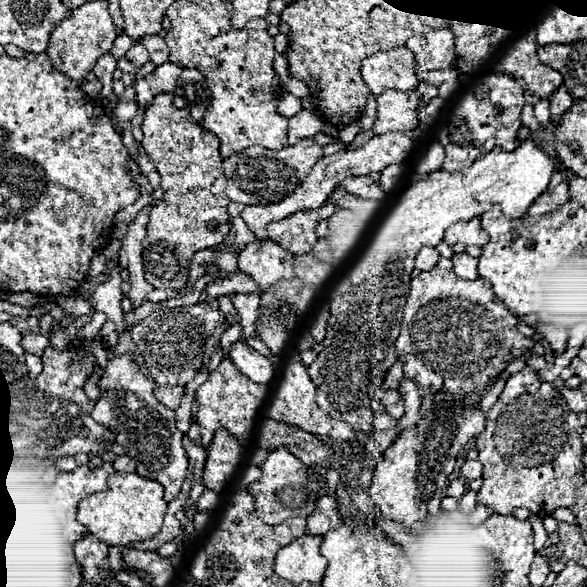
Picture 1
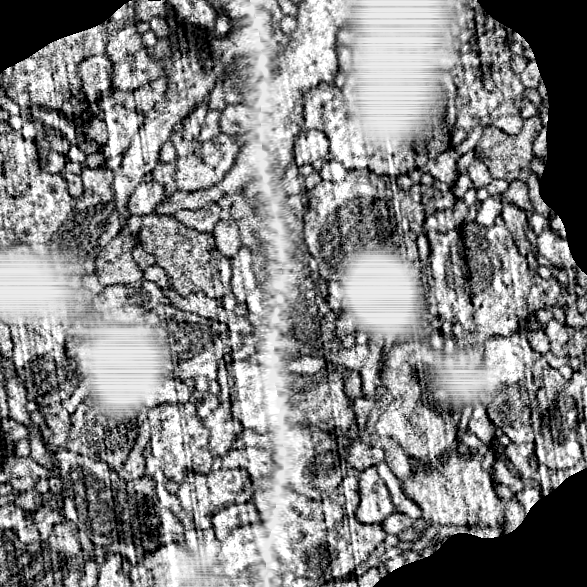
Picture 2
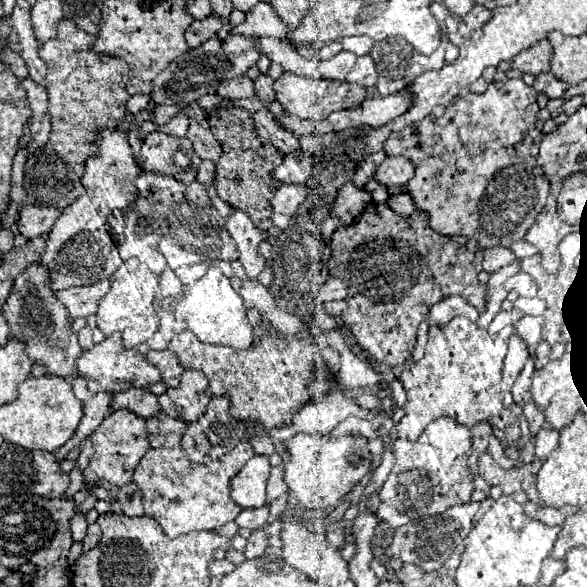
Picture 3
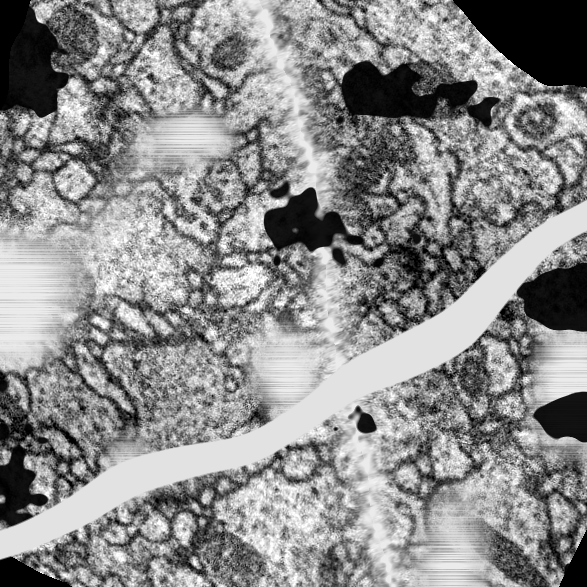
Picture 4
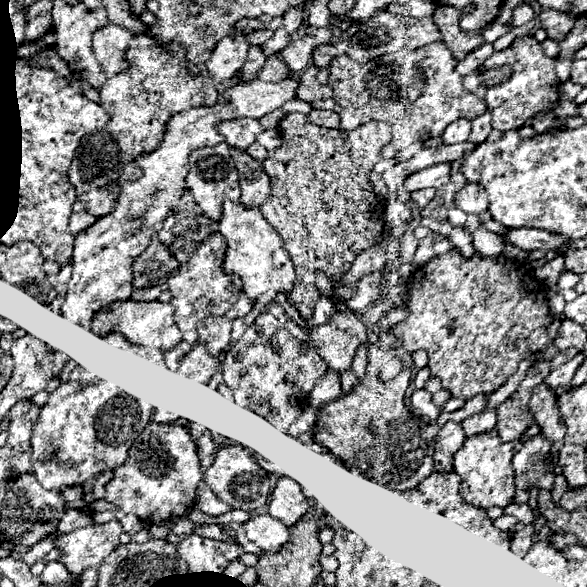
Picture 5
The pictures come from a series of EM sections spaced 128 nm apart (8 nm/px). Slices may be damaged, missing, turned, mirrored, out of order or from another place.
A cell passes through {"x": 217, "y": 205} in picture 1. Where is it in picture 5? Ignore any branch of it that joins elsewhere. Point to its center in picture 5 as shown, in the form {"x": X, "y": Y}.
{"x": 160, "y": 84}

